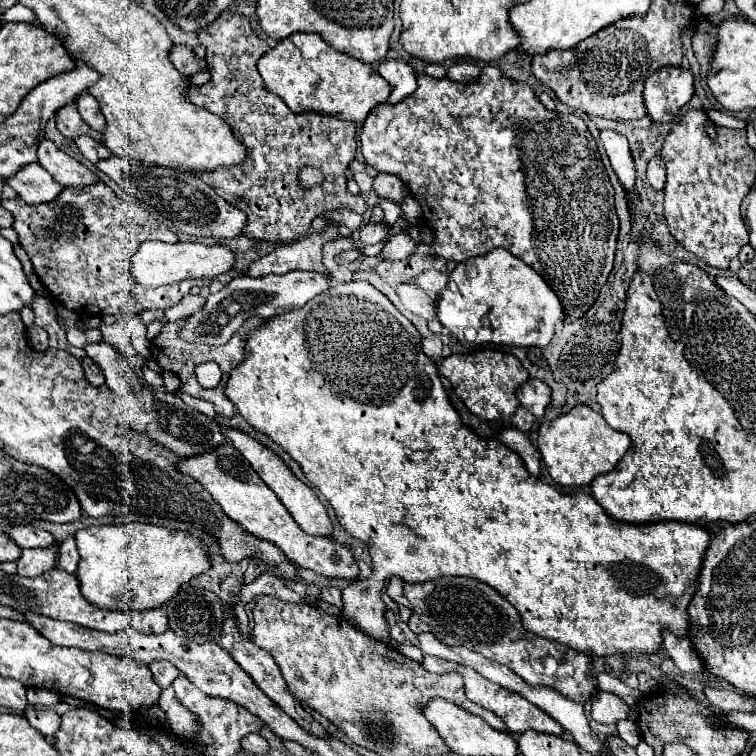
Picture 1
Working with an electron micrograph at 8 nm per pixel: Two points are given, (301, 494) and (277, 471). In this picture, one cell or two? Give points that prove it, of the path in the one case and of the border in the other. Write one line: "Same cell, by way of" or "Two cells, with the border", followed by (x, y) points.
Same cell, by way of (299, 491)

